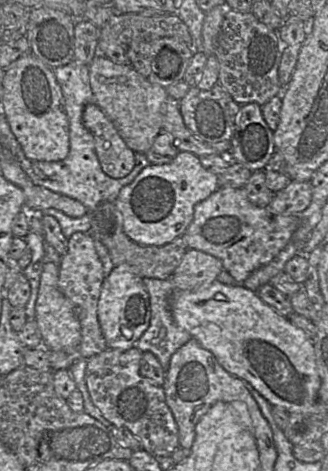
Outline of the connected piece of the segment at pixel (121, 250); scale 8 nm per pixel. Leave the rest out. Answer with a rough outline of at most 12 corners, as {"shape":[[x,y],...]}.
{"shape":[[114,202],[91,213],[89,234],[114,266],[141,278],[170,278],[188,250],[183,237],[140,245]]}

